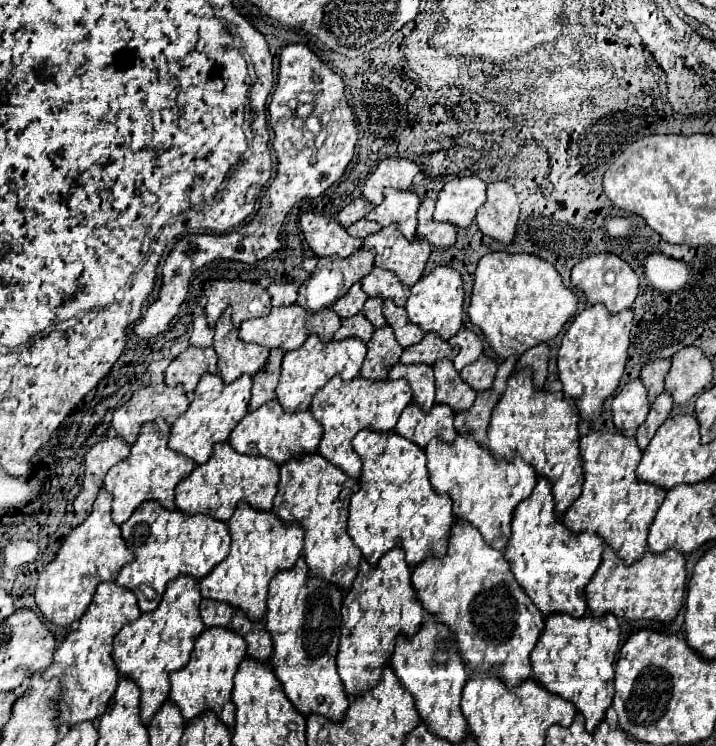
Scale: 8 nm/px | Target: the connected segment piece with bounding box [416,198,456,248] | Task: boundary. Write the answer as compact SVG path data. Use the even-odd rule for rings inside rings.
M430 198L422 200L420 210L418 210L418 234L416 234L416 236L428 240L434 248L448 248L448 246L454 246L454 244L456 244L456 228L450 226L448 222L436 222L436 220L432 218L432 214L434 214L434 200L430 200Z

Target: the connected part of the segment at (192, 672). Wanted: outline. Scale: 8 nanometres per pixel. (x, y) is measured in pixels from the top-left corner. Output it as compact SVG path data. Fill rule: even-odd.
M210 628L200 634L190 662L182 670L170 674L170 700L180 708L180 714L186 722L194 720L198 714L214 712L220 722L224 722L224 726L234 728L234 702L230 692L238 664L246 658L244 650L244 638L240 638L240 634L232 632L230 628Z

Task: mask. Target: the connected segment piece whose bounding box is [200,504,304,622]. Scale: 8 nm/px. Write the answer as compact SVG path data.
M238 504L236 512L228 520L228 528L230 528L230 536L232 536L230 554L206 578L200 580L200 594L202 594L202 598L210 598L210 600L218 600L218 602L226 602L230 606L236 606L236 608L244 610L252 622L260 622L264 618L264 612L266 612L268 584L276 572L290 570L296 564L296 560L302 556L304 534L300 532L300 524L288 524L286 526L282 520L276 518L274 512L260 512L248 504Z

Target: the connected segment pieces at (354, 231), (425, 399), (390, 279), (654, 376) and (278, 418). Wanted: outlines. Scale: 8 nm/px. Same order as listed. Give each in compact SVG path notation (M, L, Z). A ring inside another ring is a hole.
M358 220L356 224L352 224L350 228L348 228L348 234L350 236L354 236L354 238L366 238L366 236L370 236L370 234L376 234L376 232L380 232L380 224L378 222L370 222L370 220Z
M396 364L392 366L390 380L398 380L404 378L408 380L412 392L414 392L414 404L418 404L424 412L428 412L434 404L434 374L432 368L426 364L412 364L412 366L404 366L404 364Z
M374 268L368 276L364 276L360 280L362 290L368 296L378 296L378 298L392 298L396 302L396 306L404 306L406 298L408 298L408 290L406 286L396 278L396 274L392 274L390 270L384 268Z
M654 360L642 368L640 380L644 382L644 386L648 390L650 404L656 400L658 394L664 392L664 378L666 378L668 370L670 370L670 360Z
M278 400L268 402L266 406L260 406L256 412L246 414L238 426L232 430L228 444L240 452L240 454L252 454L252 456L264 456L282 466L288 460L300 458L304 454L314 454L318 450L318 442L322 438L322 426L314 420L312 412L284 412Z

